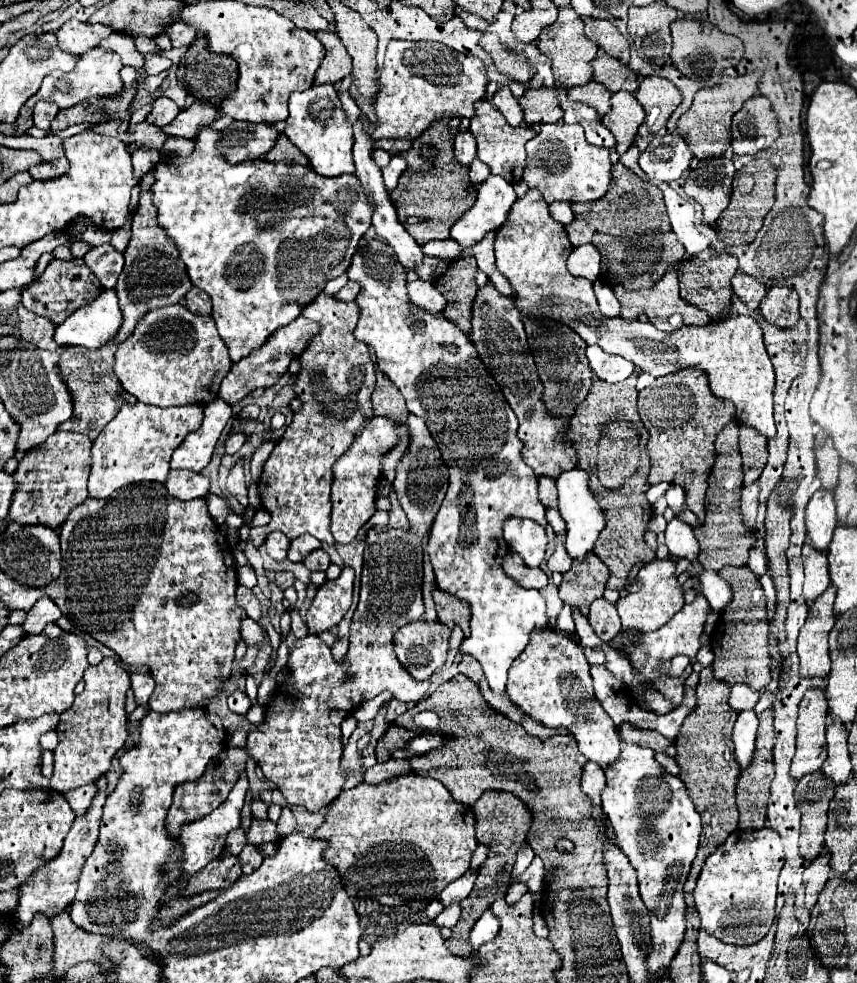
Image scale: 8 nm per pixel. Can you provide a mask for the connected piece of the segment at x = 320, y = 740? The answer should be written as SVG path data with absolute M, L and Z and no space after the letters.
M369 531L365 543L365 563L361 577L361 597L351 623L351 645L337 669L331 649L317 635L295 641L289 653L289 677L277 683L273 699L265 705L265 721L249 733L247 747L225 746L219 757L211 759L201 779L181 783L175 789L173 805L167 813L167 833L179 839L185 823L197 821L217 809L245 771L247 759L253 759L263 775L289 799L291 805L303 805L317 813L335 801L343 789L345 775L339 769L343 753L341 721L363 701L391 691L397 701L417 703L427 697L431 679L417 681L397 661L393 651L393 633L397 627L423 617L423 547L391 547L391 537L379 537Z

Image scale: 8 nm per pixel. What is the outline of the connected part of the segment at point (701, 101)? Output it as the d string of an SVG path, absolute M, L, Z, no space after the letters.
M761 71L747 73L741 77L721 77L725 81L701 89L695 93L691 109L679 119L677 129L685 137L689 149L697 159L707 159L707 157L717 157L723 155L725 149L731 143L731 117L743 107L743 103L757 93L757 81L761 79Z

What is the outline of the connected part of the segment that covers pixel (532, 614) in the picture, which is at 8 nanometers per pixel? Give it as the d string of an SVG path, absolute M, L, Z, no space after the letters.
M371 241L367 247L357 249L347 275L349 279L357 279L361 283L361 291L355 299L361 307L355 337L373 347L377 367L403 393L409 411L425 421L439 445L443 461L453 469L451 475L455 475L455 471L461 473L459 481L451 477L451 481L459 485L449 485L445 501L431 527L429 557L435 569L437 587L449 595L455 595L457 599L471 603L471 637L461 643L461 651L471 653L481 663L491 691L503 693L509 667L529 645L533 629L549 627L549 619L545 615L545 599L541 593L537 589L517 587L501 565L505 557L505 541L501 533L505 517L531 517L539 525L547 525L545 507L537 495L537 477L533 469L529 469L521 459L523 441L517 437L517 417L503 397L501 387L479 359L469 337L441 313L417 309L417 305L409 301L407 273L399 263L393 247L383 241Z

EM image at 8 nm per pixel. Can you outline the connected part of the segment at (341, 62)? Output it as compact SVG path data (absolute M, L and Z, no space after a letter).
M319 31L315 37L323 43L323 47L327 51L321 67L317 69L315 85L337 83L343 77L347 77L351 73L351 67L353 65L351 65L351 57L349 57L347 49L343 47L339 35L337 33L331 33L331 31Z

